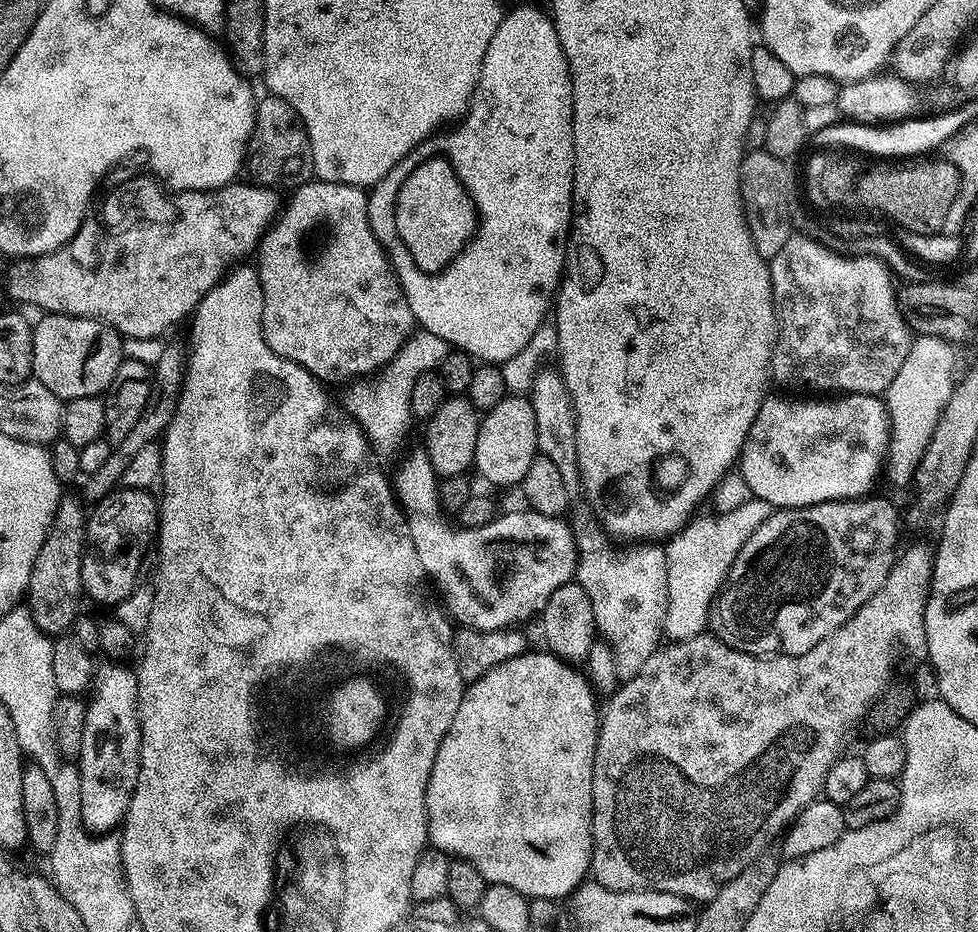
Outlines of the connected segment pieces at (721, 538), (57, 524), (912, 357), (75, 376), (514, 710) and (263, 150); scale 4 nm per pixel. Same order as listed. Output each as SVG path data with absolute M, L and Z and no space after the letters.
M753 498L729 513L697 515L689 519L679 532L672 533L664 548L668 609L663 635L669 641L689 640L701 635L709 627L712 603L724 587L724 579L734 566L734 558L738 558L738 550L746 546L750 534L754 534L754 530L758 530L758 526L762 526L762 522L766 522L766 518L770 518L773 511L772 505L765 500Z
M61 495L58 510L46 534L46 542L42 542L42 550L38 550L38 558L34 558L34 570L30 570L26 607L32 613L36 625L49 634L67 633L81 611L80 600L82 601L84 590L82 558L86 543L86 508L83 508L85 505L81 497L76 496Z
M917 335L906 354L906 362L902 362L898 374L894 374L894 382L890 382L888 387L886 407L890 431L886 474L888 470L889 478L900 488L907 489L911 485L914 470L918 462L922 462L922 454L926 454L930 438L934 438L934 426L938 426L938 418L946 402L950 402L954 377L957 375L956 356L950 350L952 348L947 340Z
M44 314L39 317L40 321L35 321L32 330L32 376L38 382L42 382L42 386L46 386L46 390L50 390L62 402L73 400L74 398L90 398L91 396L103 397L107 392L110 382L114 382L114 374L118 374L118 366L120 361L125 359L124 346L122 337L111 324L106 324L102 320L94 320L91 316L58 316L55 314Z
M529 650L518 658L510 658L510 662L502 662L502 666L494 666L494 670L486 670L482 678L471 681L465 687L464 697L458 706L458 714L454 714L454 722L450 722L450 730L446 730L442 746L438 746L438 758L434 758L434 770L430 770L427 810L428 839L431 847L437 848L439 852L448 853L449 857L469 860L483 874L488 884L510 886L529 898L560 902L571 897L572 893L585 883L592 866L592 771L596 739L600 733L600 712L598 704L596 708L597 693L589 677L581 669L580 673L576 668L579 667L552 655L547 650L541 652Z
M271 94L259 97L256 106L256 117L254 118L254 130L248 139L248 150L246 153L246 172L249 172L251 183L259 184L262 188L271 190L295 190L301 184L309 183L313 179L312 151L310 150L310 138L306 134L304 124L298 118L295 110L282 98Z

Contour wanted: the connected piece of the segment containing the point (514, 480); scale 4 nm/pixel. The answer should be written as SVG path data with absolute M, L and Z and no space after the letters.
M509 394L494 406L494 410L483 413L478 430L475 471L480 471L492 484L508 488L511 484L523 485L526 470L538 454L536 427L534 426L534 406L524 394Z

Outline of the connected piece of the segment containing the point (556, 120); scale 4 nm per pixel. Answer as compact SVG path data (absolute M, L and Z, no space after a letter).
M524 4L513 12L512 9L505 11L504 20L498 30L494 30L494 38L490 38L480 81L476 84L472 101L468 103L466 115L449 136L433 135L428 145L420 145L416 151L420 161L434 153L447 157L457 178L472 196L478 213L478 229L464 251L444 271L435 275L420 272L415 265L394 224L395 199L402 182L410 175L408 160L398 162L390 174L374 185L368 197L368 221L392 261L392 268L400 280L417 325L427 335L437 336L453 349L471 356L473 361L497 366L514 358L514 354L518 354L518 350L525 348L530 338L534 338L538 326L545 323L547 316L544 315L547 312L549 315L564 275L568 233L572 230L574 215L572 75L551 15L541 8Z

